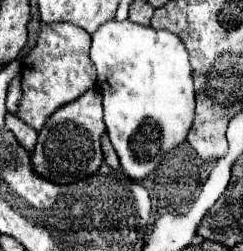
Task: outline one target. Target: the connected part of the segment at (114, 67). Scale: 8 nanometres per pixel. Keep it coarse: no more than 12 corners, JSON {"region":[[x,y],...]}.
{"region":[[132,20],[92,34],[104,124],[132,180],[186,140],[180,36]]}

